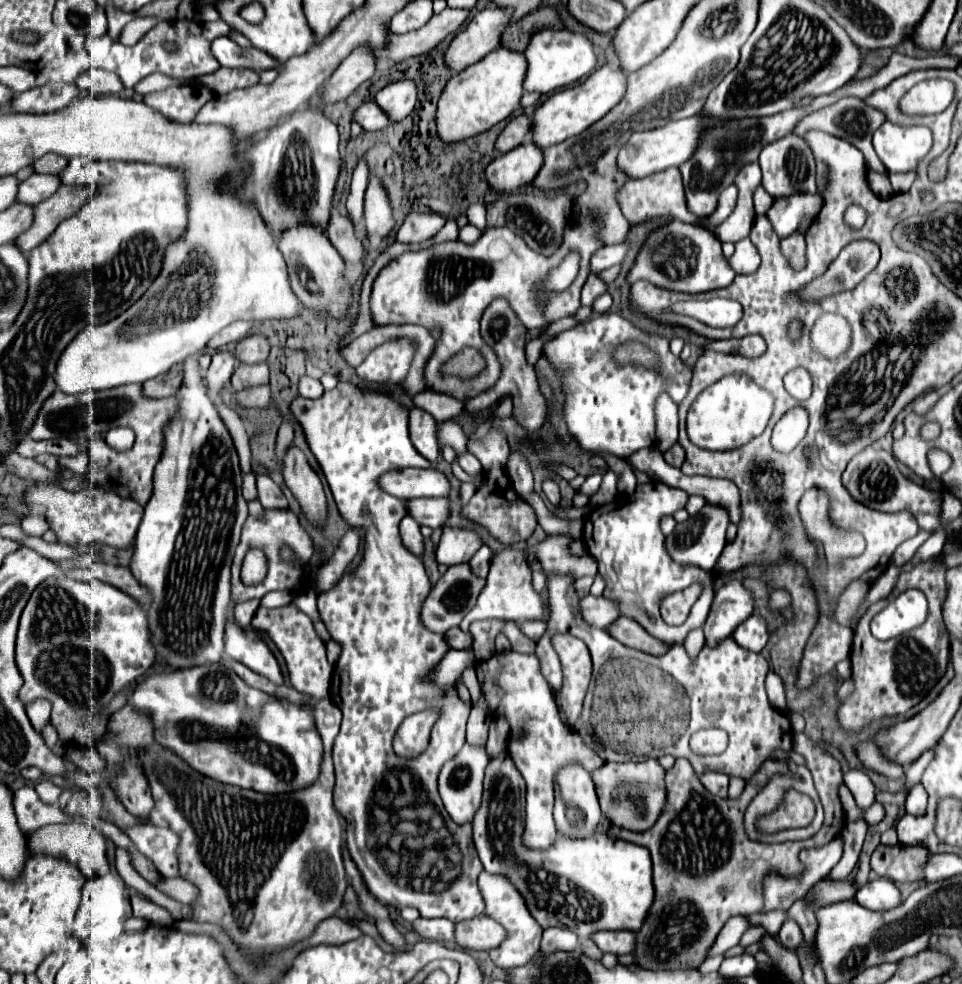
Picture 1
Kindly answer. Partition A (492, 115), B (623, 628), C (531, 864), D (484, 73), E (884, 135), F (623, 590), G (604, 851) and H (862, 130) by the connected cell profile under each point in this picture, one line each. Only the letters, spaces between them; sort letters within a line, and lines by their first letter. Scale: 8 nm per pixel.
A D
B
C G
E
F
H

